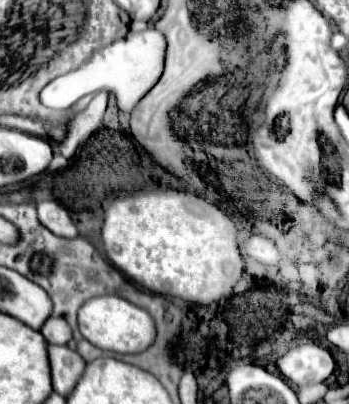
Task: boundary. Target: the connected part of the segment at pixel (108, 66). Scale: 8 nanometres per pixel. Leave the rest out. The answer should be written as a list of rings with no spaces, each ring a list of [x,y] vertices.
[[[146,28],[144,32],[128,32],[122,40],[98,50],[92,54],[88,62],[80,68],[54,78],[50,84],[44,86],[40,92],[40,102],[50,110],[68,110],[74,106],[82,96],[92,94],[96,90],[106,90],[116,96],[118,108],[124,114],[130,114],[132,108],[156,86],[164,72],[164,52],[166,40],[160,30]]]

